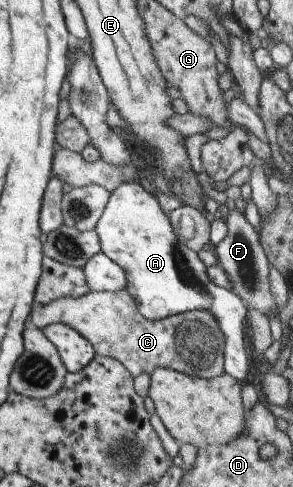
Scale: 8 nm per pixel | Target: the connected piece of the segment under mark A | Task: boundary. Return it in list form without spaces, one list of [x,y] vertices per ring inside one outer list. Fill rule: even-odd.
[[[123,181],[110,192],[107,204],[94,229],[100,244],[100,252],[124,270],[125,290],[133,297],[138,311],[145,318],[156,321],[193,309],[211,311],[224,336],[222,348],[224,372],[236,381],[245,380],[249,370],[249,358],[243,342],[243,318],[246,316],[246,306],[232,290],[218,287],[207,278],[206,268],[197,258],[197,253],[177,241],[177,237],[173,235],[169,219],[161,211],[157,199],[145,191],[138,181]]]

